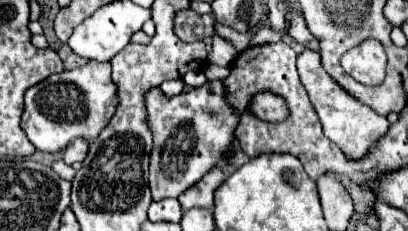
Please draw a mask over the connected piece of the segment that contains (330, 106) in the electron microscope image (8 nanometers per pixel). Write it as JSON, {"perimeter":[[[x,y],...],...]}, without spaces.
{"perimeter":[[[303,51],[297,57],[297,69],[299,69],[299,77],[303,87],[309,93],[309,99],[323,123],[323,131],[325,135],[339,145],[339,149],[351,157],[351,159],[361,159],[369,147],[373,143],[377,143],[383,133],[387,133],[389,129],[389,121],[385,117],[379,117],[371,107],[363,105],[361,101],[355,101],[355,97],[351,97],[339,83],[335,83],[323,69],[321,65],[321,57],[315,51]]]}

